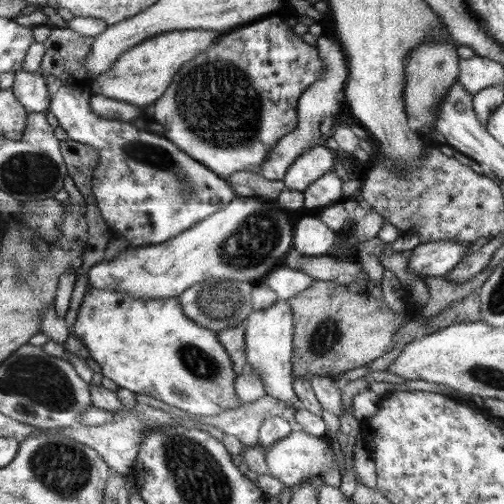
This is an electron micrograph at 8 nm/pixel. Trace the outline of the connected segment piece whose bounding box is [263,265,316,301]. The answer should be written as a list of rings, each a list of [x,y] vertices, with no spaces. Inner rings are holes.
[[[282,265],[270,272],[263,283],[268,285],[279,299],[287,301],[310,288],[315,282],[312,275]]]

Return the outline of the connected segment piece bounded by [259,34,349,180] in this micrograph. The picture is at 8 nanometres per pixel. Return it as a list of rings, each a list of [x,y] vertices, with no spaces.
[[[323,34],[318,36],[318,44],[316,44],[315,48],[318,48],[318,53],[321,54],[322,60],[325,61],[323,74],[314,86],[306,90],[301,96],[298,103],[298,128],[295,128],[282,138],[270,151],[269,158],[265,160],[264,166],[259,172],[264,178],[283,180],[289,168],[293,166],[293,163],[301,154],[323,142],[323,134],[320,134],[320,122],[324,120],[324,116],[334,118],[334,114],[340,112],[340,98],[338,96],[342,94],[344,84],[348,82],[348,60],[344,58],[342,46],[336,42],[335,37],[328,37]]]

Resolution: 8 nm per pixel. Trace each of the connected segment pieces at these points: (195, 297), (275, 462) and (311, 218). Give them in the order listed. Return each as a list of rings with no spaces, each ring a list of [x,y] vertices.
[[[206,279],[201,283],[193,284],[188,291],[177,297],[186,316],[217,333],[245,322],[255,310],[252,306],[254,284],[230,279]]]
[[[295,429],[287,438],[265,448],[264,458],[271,476],[278,478],[282,484],[290,488],[298,486],[314,476],[321,476],[334,461],[334,450],[329,437],[311,436],[299,429]]]
[[[316,213],[299,217],[294,227],[294,248],[308,256],[328,255],[340,233],[331,229]]]

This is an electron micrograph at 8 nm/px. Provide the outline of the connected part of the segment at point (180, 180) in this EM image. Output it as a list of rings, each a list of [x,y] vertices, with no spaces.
[[[42,72],[49,94],[47,110],[58,119],[58,126],[67,133],[67,138],[93,146],[98,154],[97,167],[91,176],[92,198],[99,208],[99,214],[114,234],[122,234],[132,247],[168,243],[181,232],[208,219],[216,211],[221,211],[236,199],[234,190],[224,182],[213,169],[203,165],[183,149],[178,148],[169,138],[150,131],[139,130],[129,122],[108,120],[98,116],[91,107],[91,89],[80,88],[60,80],[55,74]]]

